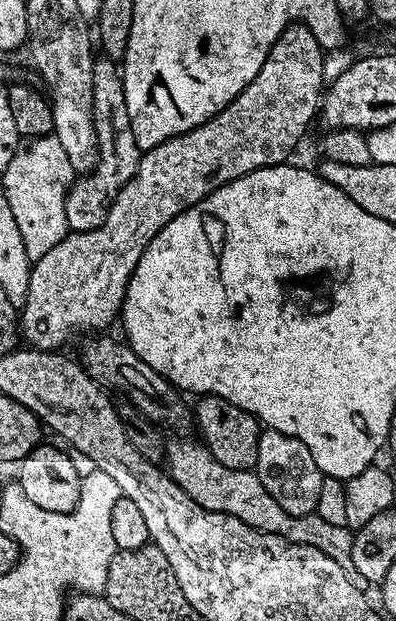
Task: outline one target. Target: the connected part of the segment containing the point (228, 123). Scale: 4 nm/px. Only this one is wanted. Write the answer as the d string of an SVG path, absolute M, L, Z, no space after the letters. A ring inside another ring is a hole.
M293 22L289 24L286 30L280 32L278 42L274 42L274 46L270 50L270 54L266 58L266 62L262 62L262 70L252 79L250 86L246 86L246 90L242 90L242 94L238 94L238 98L234 98L234 102L230 102L224 107L220 113L214 118L207 120L202 126L193 128L192 131L170 138L166 142L162 142L158 146L147 149L140 157L140 165L134 174L134 178L130 178L130 182L126 182L126 186L122 186L122 190L114 198L114 202L110 205L110 214L106 214L106 222L102 222L102 226L98 226L98 230L90 230L89 232L69 232L68 236L62 242L58 242L58 246L50 246L50 250L46 250L46 254L42 254L42 258L38 258L31 265L28 274L28 292L24 296L24 303L18 312L18 328L29 345L33 348L43 348L45 350L56 350L71 338L72 332L68 328L81 328L82 331L88 332L84 334L96 334L101 330L108 330L112 323L117 323L118 313L124 306L124 295L128 289L128 279L134 274L134 266L138 266L138 258L142 258L144 248L158 234L158 230L162 230L162 226L166 226L178 214L182 214L188 208L192 208L198 202L202 202L214 190L218 190L222 186L226 186L230 182L234 182L238 178L242 178L246 174L250 174L254 170L262 170L263 168L272 168L275 164L283 164L289 159L288 156L300 144L300 139L308 132L308 127L312 124L312 119L317 119L320 105L322 103L322 93L325 91L326 83L323 78L323 62L325 49L321 48L318 38L314 38L311 27L304 22Z

